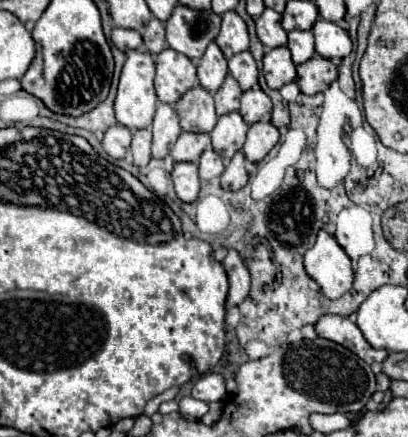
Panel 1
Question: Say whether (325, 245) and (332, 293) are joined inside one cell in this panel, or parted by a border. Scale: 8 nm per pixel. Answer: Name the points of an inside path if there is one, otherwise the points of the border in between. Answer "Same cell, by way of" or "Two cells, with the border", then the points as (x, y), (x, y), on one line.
Same cell, by way of (330, 267)

